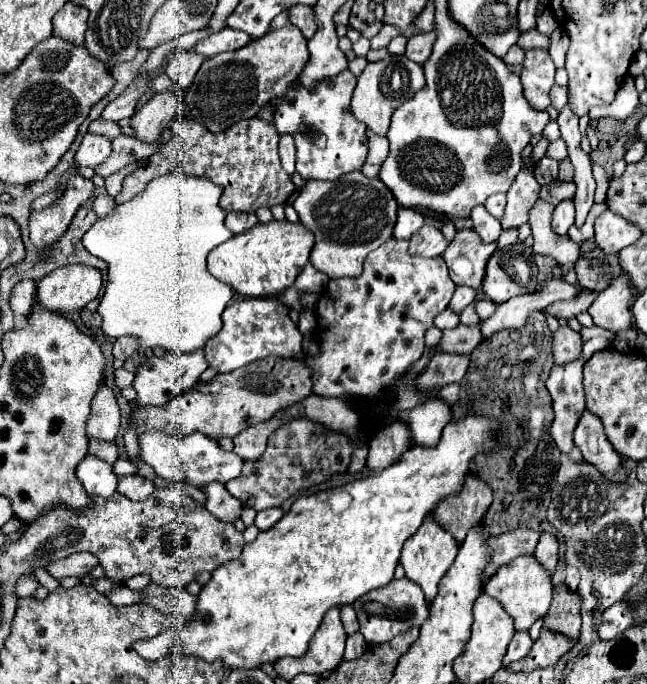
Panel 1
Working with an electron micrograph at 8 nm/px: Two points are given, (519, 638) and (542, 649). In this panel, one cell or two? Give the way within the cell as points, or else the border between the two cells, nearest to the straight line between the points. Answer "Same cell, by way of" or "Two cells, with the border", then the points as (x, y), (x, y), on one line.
Two cells, with the border (508, 668), (510, 663), (515, 663), (528, 655), (533, 641)

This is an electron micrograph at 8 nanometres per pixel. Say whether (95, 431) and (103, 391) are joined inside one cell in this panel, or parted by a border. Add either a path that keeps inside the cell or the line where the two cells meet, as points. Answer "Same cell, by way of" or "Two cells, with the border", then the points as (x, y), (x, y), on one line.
Same cell, by way of (103, 412)

